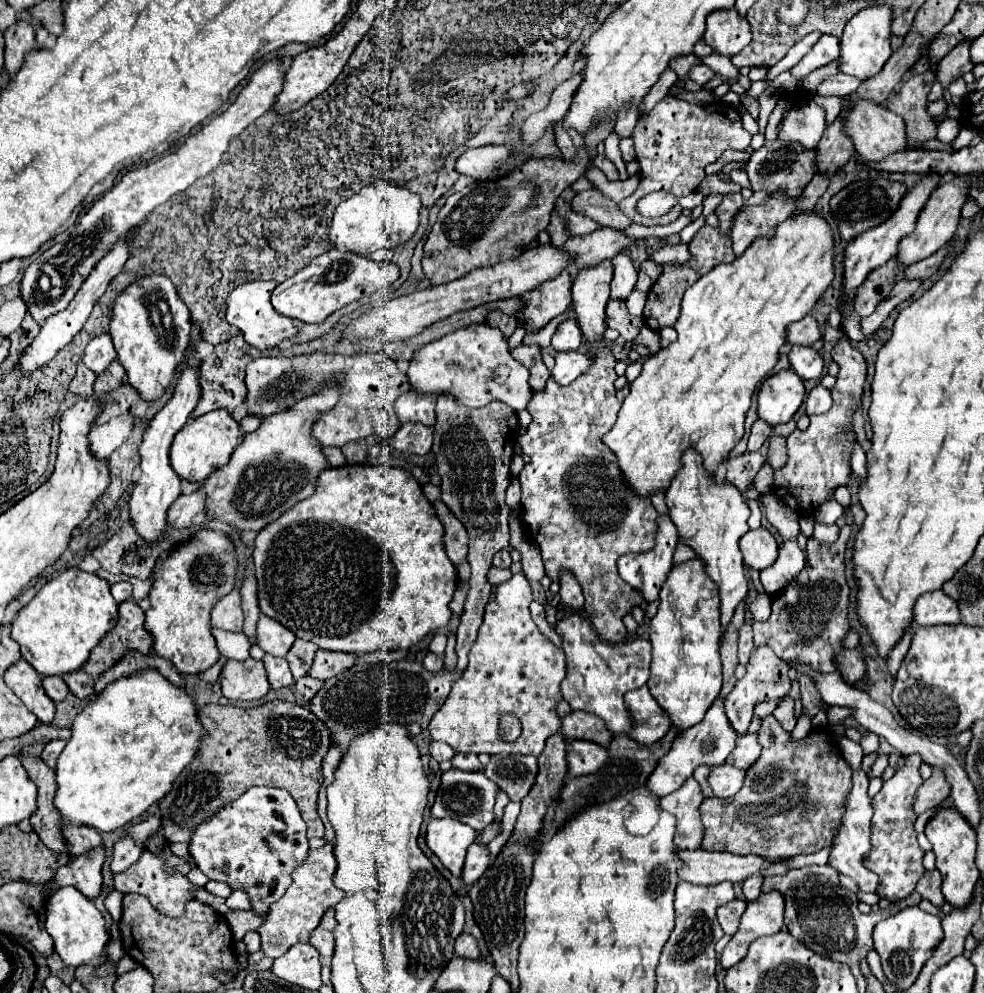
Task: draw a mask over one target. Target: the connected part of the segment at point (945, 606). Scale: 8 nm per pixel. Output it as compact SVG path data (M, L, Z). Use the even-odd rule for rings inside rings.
M941 590L923 594L913 608L913 626L935 624L959 624L957 604Z

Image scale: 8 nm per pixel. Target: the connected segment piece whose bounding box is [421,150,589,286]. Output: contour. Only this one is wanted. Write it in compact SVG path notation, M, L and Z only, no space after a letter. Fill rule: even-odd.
M581 150L579 154L581 156L577 156L571 164L565 164L561 158L541 158L541 160L529 158L523 166L517 166L515 170L507 172L505 176L501 176L497 180L477 180L477 182L471 182L469 186L465 186L463 190L451 194L445 200L443 208L439 210L435 226L427 234L421 266L423 266L425 276L429 278L429 282L433 286L445 284L455 278L461 278L463 274L469 274L475 268L495 266L497 262L505 262L505 260L513 260L513 258L521 256L523 248L529 246L531 242L535 242L537 234L549 226L551 212L553 212L553 206L555 206L555 200L559 198L559 194L565 188L569 188L577 178L583 176L589 156L585 150ZM535 188L541 190L537 198L533 198Z

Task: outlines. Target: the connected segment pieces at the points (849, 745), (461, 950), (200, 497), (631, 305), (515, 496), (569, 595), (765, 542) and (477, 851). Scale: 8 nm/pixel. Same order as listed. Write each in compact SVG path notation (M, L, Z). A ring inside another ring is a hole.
M843 736L843 738L839 740L839 748L841 748L843 758L851 764L851 768L853 768L855 772L861 770L861 760L863 760L863 750L861 750L861 746L859 746L857 742L849 740L847 736Z
M461 934L457 936L457 944L455 944L455 954L461 958L479 958L481 952L477 950L477 942L471 934Z
M193 492L189 496L181 494L167 512L167 524L175 530L189 528L193 524L193 516L197 512L203 512L203 502L205 502L205 494L201 492Z
M633 290L627 298L627 310L633 314L633 316L641 316L643 308L645 308L645 300L647 300L647 294L639 292L639 290Z
M511 477L511 482L507 488L505 501L510 509L520 503L521 486L518 477Z
M563 572L561 576L561 590L559 590L559 596L561 596L561 602L563 606L571 608L573 612L579 612L583 610L583 604L585 604L585 598L583 598L583 592L581 592L581 586L579 582L569 574L569 572Z
M763 526L743 534L743 538L739 540L739 548L743 552L743 562L755 570L769 568L777 560L777 554L779 554L777 540Z
M473 844L467 850L467 858L463 864L463 874L461 874L461 880L465 886L471 886L473 882L477 882L477 878L485 872L485 868L489 864L487 854L489 854L487 846L479 846L479 844Z

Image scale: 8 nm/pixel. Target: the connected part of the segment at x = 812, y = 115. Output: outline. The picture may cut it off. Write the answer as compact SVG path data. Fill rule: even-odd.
M809 100L793 106L787 112L785 122L779 124L779 138L801 142L805 148L815 148L823 136L825 126L825 110Z

